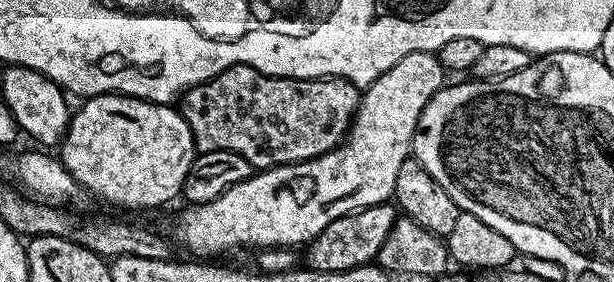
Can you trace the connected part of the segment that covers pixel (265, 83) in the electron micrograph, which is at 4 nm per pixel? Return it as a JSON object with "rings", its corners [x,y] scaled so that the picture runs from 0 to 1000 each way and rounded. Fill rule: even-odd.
{"rings":[[[388,227],[336,298],[322,298],[296,330],[295,394],[301,433],[308,433],[308,461],[314,461],[319,543],[366,532],[393,546],[410,599],[433,603],[459,582],[489,582],[552,521],[565,493],[586,351],[586,301],[552,270],[536,270],[531,284],[479,284],[469,270],[435,270],[415,241]]]}

